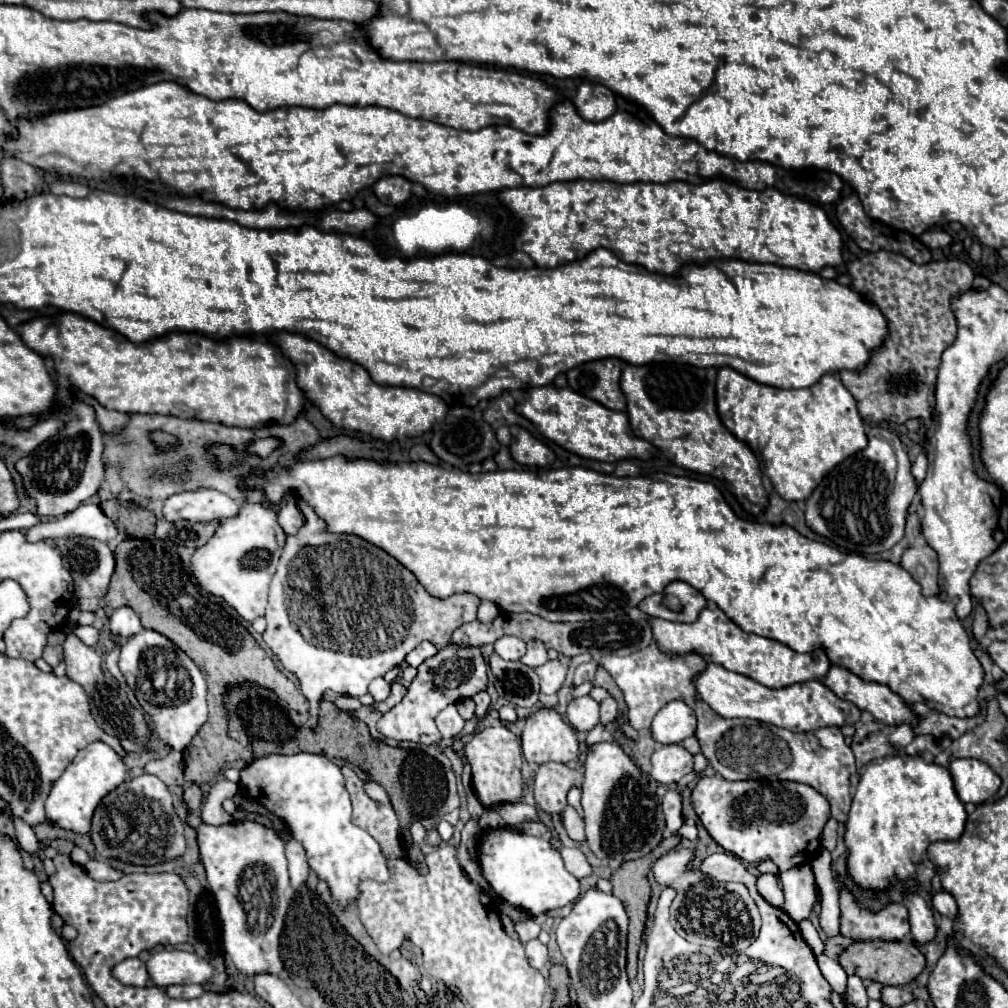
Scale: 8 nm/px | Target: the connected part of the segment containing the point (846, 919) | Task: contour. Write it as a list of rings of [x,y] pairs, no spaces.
[[[836,884],[836,888],[838,888],[838,894],[840,894],[840,934],[842,936],[848,936],[852,940],[894,942],[894,940],[902,940],[906,934],[910,934],[908,912],[906,912],[904,904],[888,902],[880,912],[870,912],[870,910],[860,906],[858,898],[844,884]]]

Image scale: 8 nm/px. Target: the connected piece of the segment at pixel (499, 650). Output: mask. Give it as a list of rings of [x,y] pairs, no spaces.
[[[504,636],[494,642],[494,652],[504,660],[520,660],[526,652],[526,642],[518,640],[516,636]]]

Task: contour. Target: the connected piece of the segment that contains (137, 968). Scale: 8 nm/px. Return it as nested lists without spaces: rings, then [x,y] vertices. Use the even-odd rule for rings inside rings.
[[[126,958],[126,960],[118,962],[112,968],[112,976],[126,986],[146,986],[146,982],[150,980],[146,976],[144,962],[138,960],[138,958]]]

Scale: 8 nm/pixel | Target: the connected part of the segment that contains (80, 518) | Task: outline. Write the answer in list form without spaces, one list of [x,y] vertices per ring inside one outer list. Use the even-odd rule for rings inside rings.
[[[88,502],[78,506],[74,512],[66,514],[64,518],[40,520],[32,528],[28,528],[24,536],[28,542],[56,540],[70,536],[84,536],[84,538],[96,538],[100,542],[110,542],[118,538],[120,532],[96,502]]]

